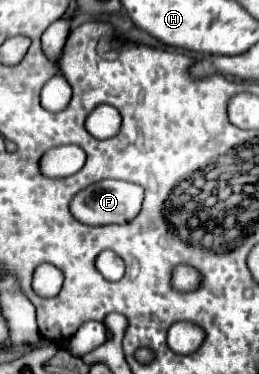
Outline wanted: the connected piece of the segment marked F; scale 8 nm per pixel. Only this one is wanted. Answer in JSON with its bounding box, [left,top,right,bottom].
[72,180,144,226]

